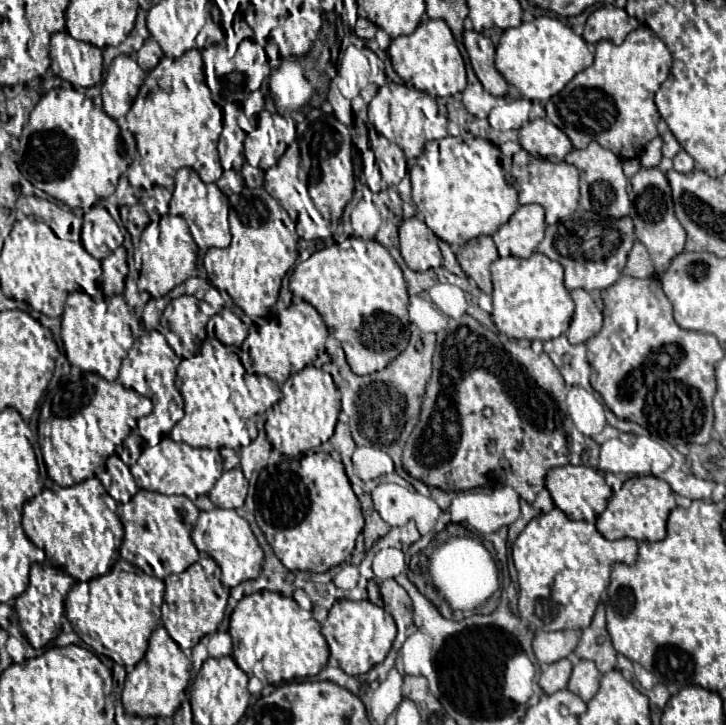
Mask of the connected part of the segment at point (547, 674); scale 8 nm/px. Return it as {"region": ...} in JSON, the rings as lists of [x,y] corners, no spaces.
{"region":[[[560,659],[552,665],[546,665],[540,675],[540,687],[546,693],[556,693],[560,689],[566,689],[568,679],[570,679],[570,671],[572,671],[572,663],[568,659]]]}

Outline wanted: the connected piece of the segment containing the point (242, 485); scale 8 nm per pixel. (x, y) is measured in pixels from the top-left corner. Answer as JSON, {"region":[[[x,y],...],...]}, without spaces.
{"region":[[[240,467],[224,471],[208,493],[210,501],[220,509],[238,509],[244,505],[248,493],[248,481]]]}

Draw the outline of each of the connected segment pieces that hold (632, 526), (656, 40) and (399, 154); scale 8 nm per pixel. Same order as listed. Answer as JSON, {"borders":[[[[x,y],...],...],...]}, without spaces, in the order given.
{"borders":[[[[632,477],[622,485],[620,491],[612,495],[606,511],[598,515],[596,529],[606,539],[632,537],[636,541],[662,541],[666,537],[666,519],[674,507],[676,507],[674,493],[670,491],[670,485],[666,481],[658,477]]],[[[638,27],[632,31],[622,45],[614,45],[610,41],[602,41],[596,45],[594,65],[586,71],[578,73],[558,95],[554,95],[546,103],[546,117],[552,121],[560,131],[566,131],[568,139],[572,141],[574,149],[586,149],[588,143],[596,141],[602,147],[610,149],[620,159],[634,159],[640,157],[646,143],[658,135],[656,123],[660,119],[658,109],[654,105],[654,93],[658,87],[666,81],[672,65],[672,53],[666,47],[666,43],[650,29],[650,27]]],[[[370,135],[370,147],[374,151],[376,163],[382,177],[382,187],[398,185],[406,175],[406,157],[404,151],[390,143],[382,135]]]]}

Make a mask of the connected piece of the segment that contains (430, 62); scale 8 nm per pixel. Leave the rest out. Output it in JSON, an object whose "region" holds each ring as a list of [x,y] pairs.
{"region":[[[442,19],[422,21],[414,33],[394,37],[388,47],[388,55],[390,55],[394,71],[400,75],[404,83],[432,97],[448,97],[448,95],[464,91],[466,87],[464,59],[456,47],[450,27]]]}

